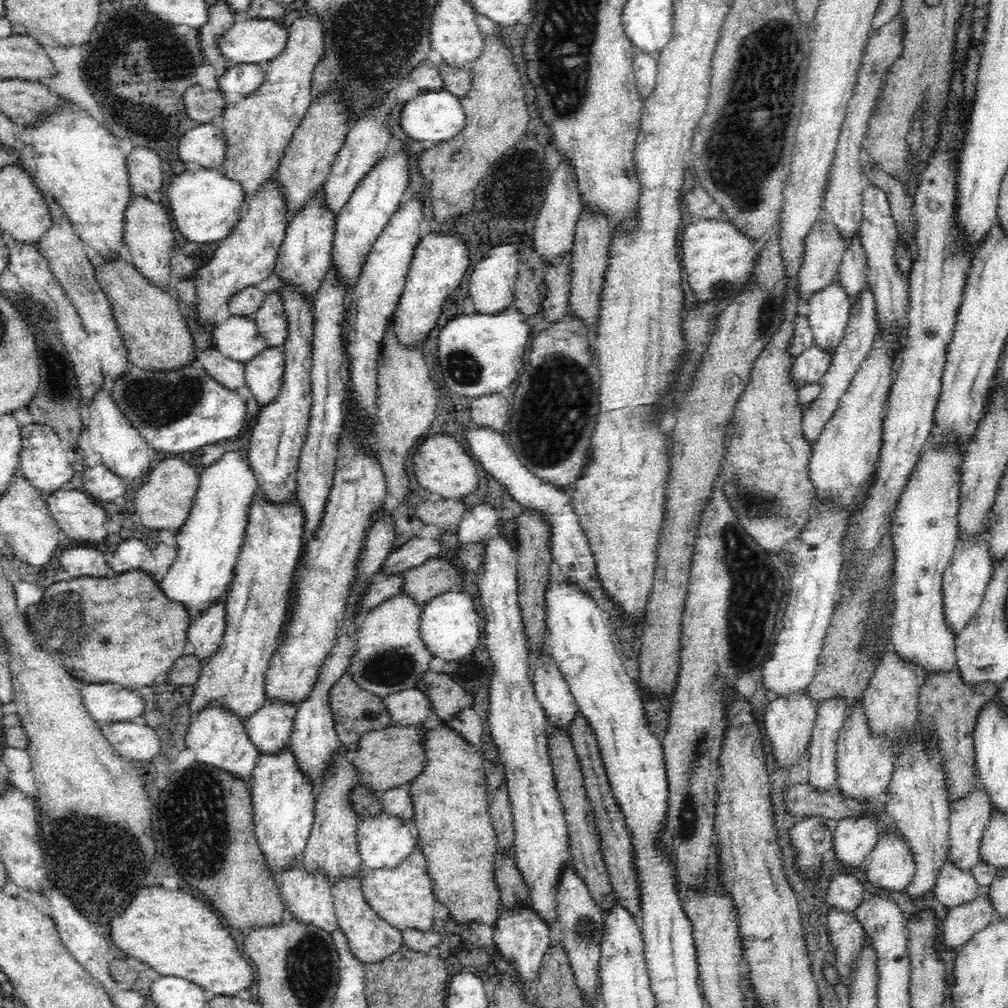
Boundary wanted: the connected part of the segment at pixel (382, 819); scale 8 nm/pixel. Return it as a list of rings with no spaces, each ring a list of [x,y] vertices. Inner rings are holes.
[[[382,810],[379,814],[368,815],[360,820],[357,826],[357,835],[361,865],[367,871],[382,866],[398,866],[416,846],[418,828],[416,828],[416,819],[402,819],[398,815],[388,814],[388,812]]]

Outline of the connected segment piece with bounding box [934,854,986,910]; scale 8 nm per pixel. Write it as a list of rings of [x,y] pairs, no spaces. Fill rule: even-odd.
[[[946,854],[936,878],[934,893],[938,902],[949,910],[957,903],[972,898],[977,892],[986,892],[986,888],[981,888],[976,883],[971,869],[959,866],[950,854]]]

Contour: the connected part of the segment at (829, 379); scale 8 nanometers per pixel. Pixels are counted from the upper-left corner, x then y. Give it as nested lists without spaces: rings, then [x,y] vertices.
[[[867,282],[865,288],[859,293],[859,296],[854,299],[848,326],[845,327],[844,337],[838,346],[836,346],[836,350],[832,355],[831,365],[821,378],[821,394],[804,411],[803,431],[808,440],[815,441],[822,434],[824,425],[838,409],[840,398],[846,394],[856,371],[860,368],[860,364],[868,356],[878,330],[876,299],[874,299],[871,284]]]

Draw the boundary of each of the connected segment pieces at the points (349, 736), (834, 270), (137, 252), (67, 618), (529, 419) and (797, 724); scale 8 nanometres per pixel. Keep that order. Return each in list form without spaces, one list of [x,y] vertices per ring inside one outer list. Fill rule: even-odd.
[[[349,672],[344,673],[344,676],[333,686],[330,693],[338,739],[342,746],[348,748],[348,751],[355,753],[364,733],[391,725],[391,714],[384,704],[383,697],[370,690],[360,688]]]
[[[818,222],[812,227],[800,268],[800,297],[804,305],[812,292],[829,286],[838,276],[846,247],[842,230],[834,222]]]
[[[132,196],[127,206],[124,223],[124,242],[127,249],[126,256],[131,264],[153,286],[169,290],[173,293],[175,280],[172,279],[172,249],[175,247],[174,232],[168,218],[168,212],[160,202],[154,203],[144,196]]]
[[[138,570],[115,575],[114,580],[104,577],[83,576],[71,581],[54,582],[40,602],[30,604],[24,610],[28,629],[36,642],[50,656],[84,685],[114,683],[127,689],[142,688],[155,684],[156,676],[168,675],[168,683],[190,686],[201,675],[202,662],[185,654],[188,627],[192,618],[184,605],[170,601],[162,593],[153,577]]]
[[[572,249],[562,256],[556,263],[544,263],[546,298],[541,309],[549,326],[529,342],[526,364],[512,398],[512,430],[508,432],[508,446],[524,467],[561,489],[576,482],[588,462],[588,442],[596,426],[600,386],[590,350],[590,330],[584,320],[570,310]]]
[[[807,687],[790,690],[788,694],[776,694],[772,702],[768,702],[765,711],[765,731],[770,743],[776,765],[788,769],[798,765],[804,757],[807,745],[811,740],[811,732],[817,716],[818,703],[811,697]]]

